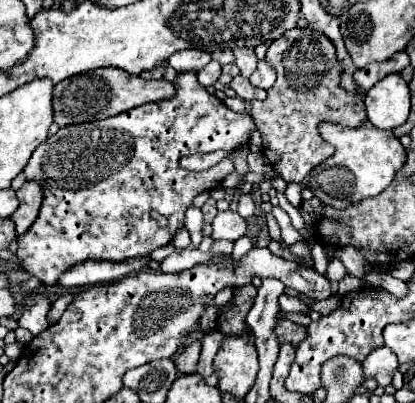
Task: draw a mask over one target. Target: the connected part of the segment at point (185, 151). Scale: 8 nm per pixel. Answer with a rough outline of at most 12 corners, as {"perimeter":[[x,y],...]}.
{"perimeter":[[179,73],[171,99],[61,127],[23,173],[17,241],[47,285],[147,257],[235,171],[249,113]]}

